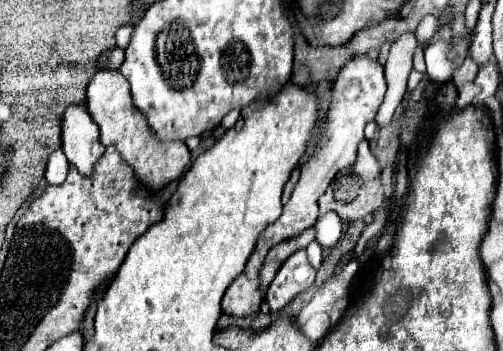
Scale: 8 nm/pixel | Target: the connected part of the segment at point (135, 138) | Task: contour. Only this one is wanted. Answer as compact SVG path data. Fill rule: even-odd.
M98 71L88 85L88 113L100 127L100 141L104 147L114 145L122 159L132 167L134 177L148 189L162 189L174 179L180 179L190 165L190 151L184 141L160 143L152 135L144 115L136 109L130 97L130 83L120 75L120 71Z

